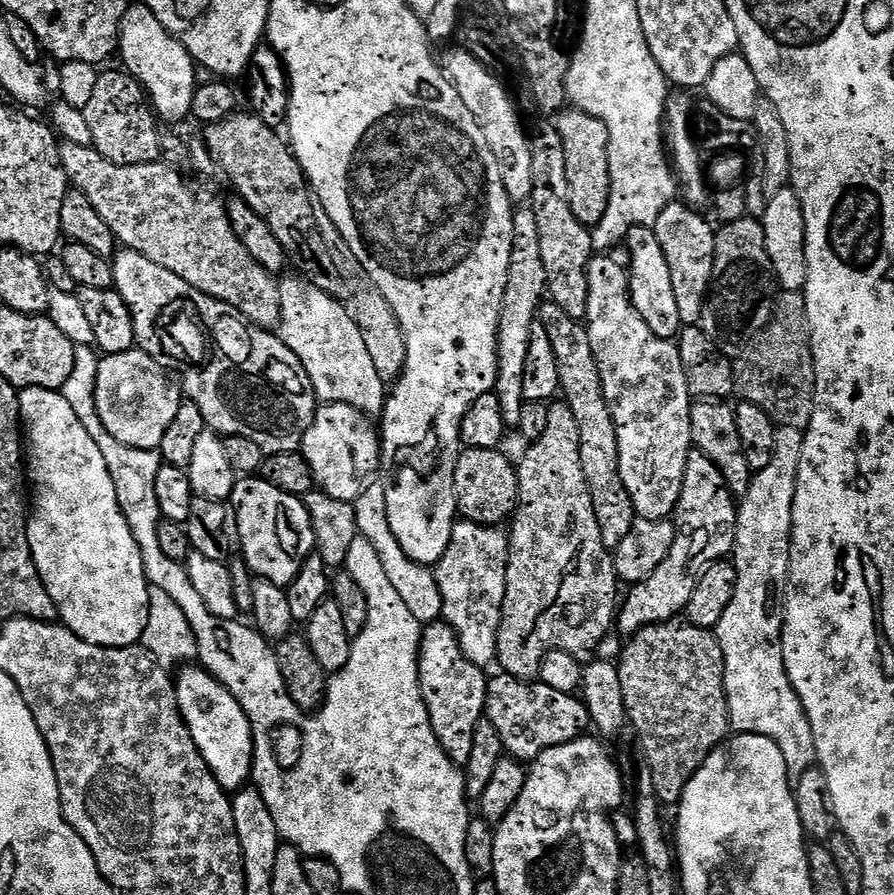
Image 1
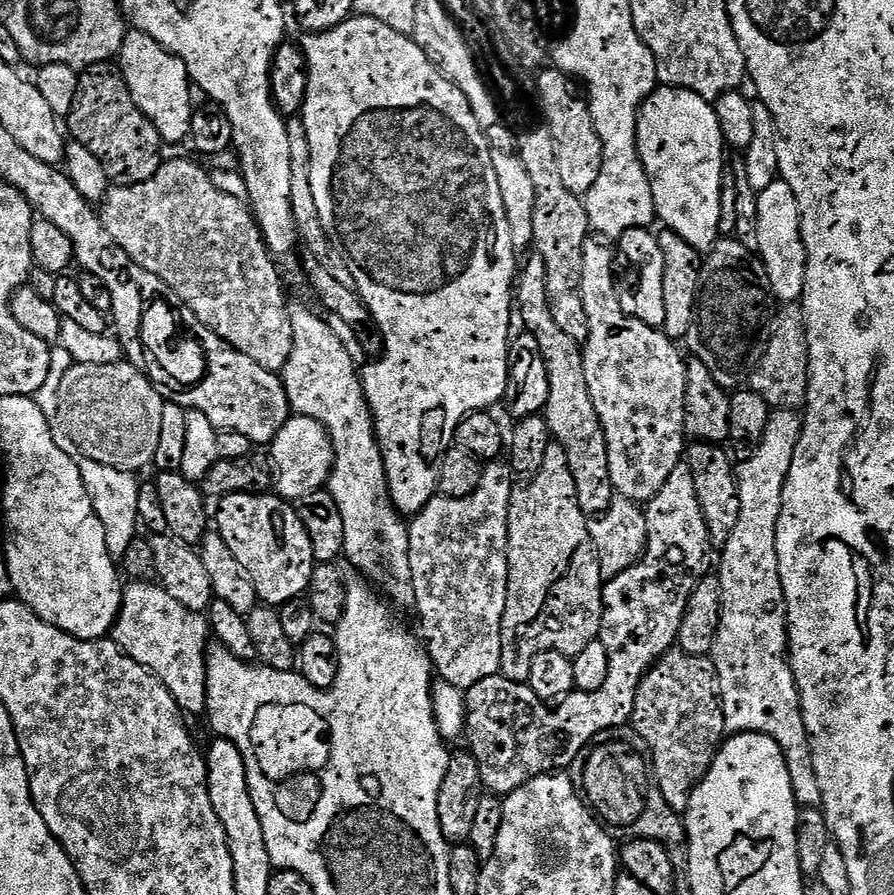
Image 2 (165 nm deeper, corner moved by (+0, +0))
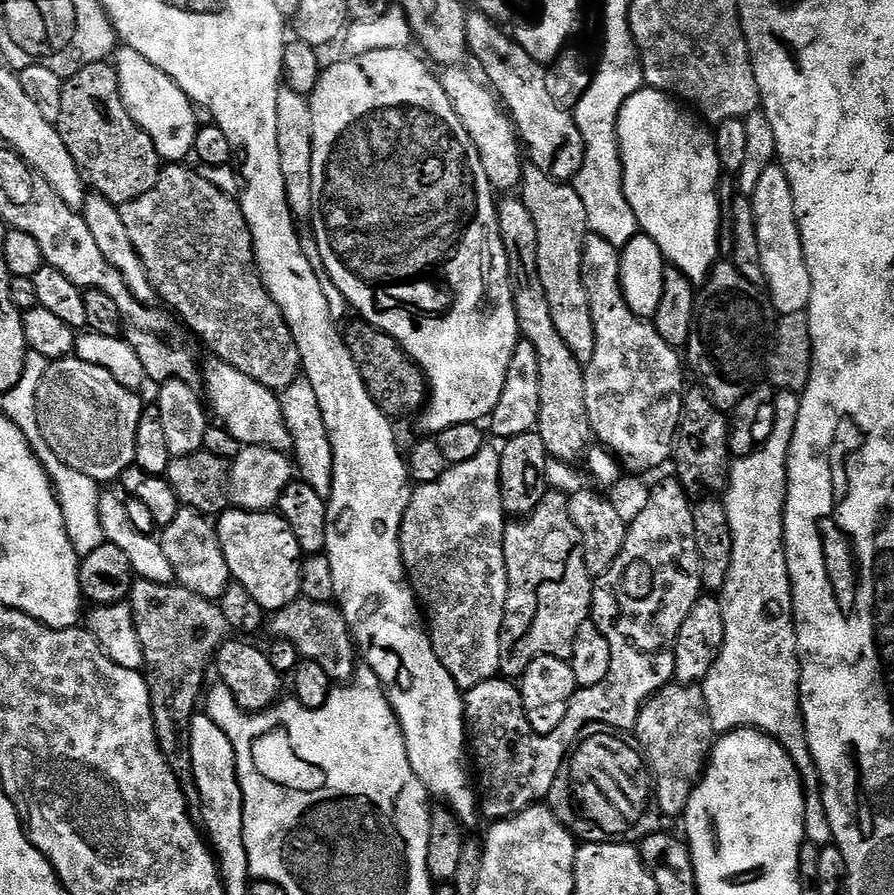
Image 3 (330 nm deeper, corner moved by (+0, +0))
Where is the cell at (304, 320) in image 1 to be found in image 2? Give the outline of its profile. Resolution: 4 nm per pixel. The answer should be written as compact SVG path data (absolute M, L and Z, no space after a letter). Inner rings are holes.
M292 312L294 346L282 373L291 411L298 416L314 418L327 428L328 436L332 439L336 463L332 466L326 488L342 510L343 555L346 560L348 556L349 562L356 567L353 569L364 574L368 574L381 560L394 579L411 581L408 524L388 495L388 475L380 453L380 442L376 439L372 410L364 396L361 369L356 369L356 360L340 341L339 334L323 320L323 315L320 316L312 312Z

